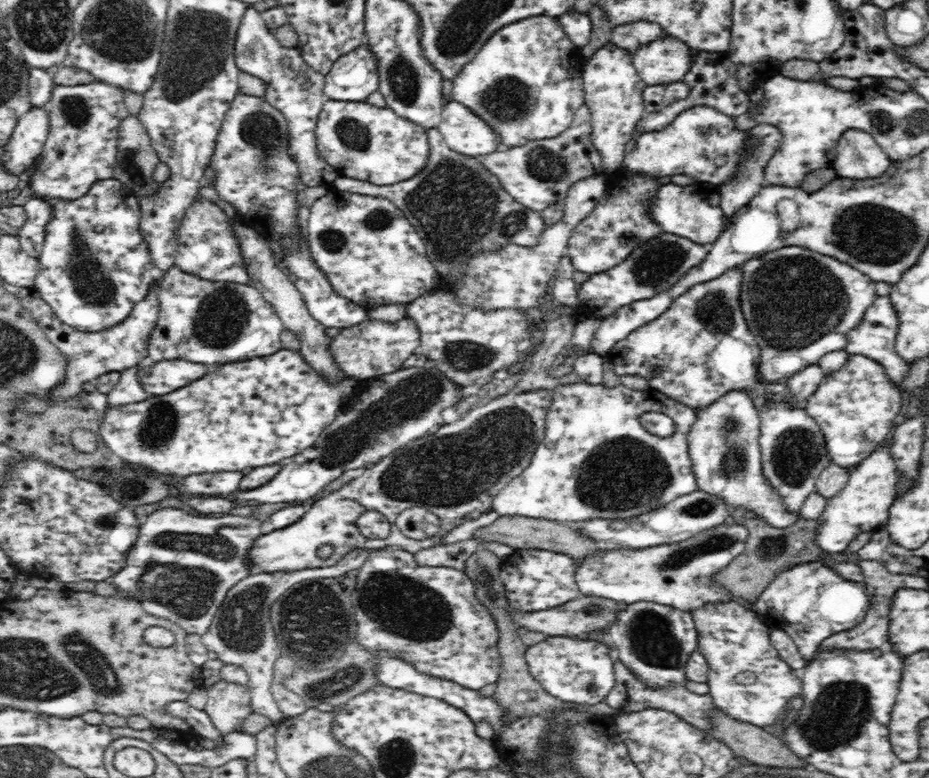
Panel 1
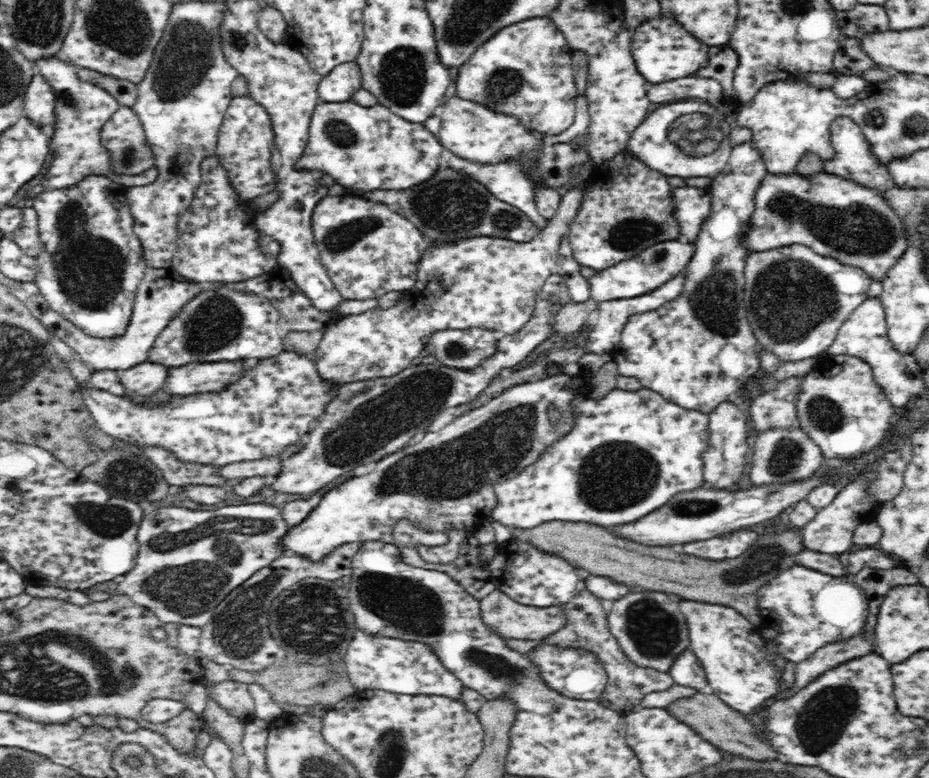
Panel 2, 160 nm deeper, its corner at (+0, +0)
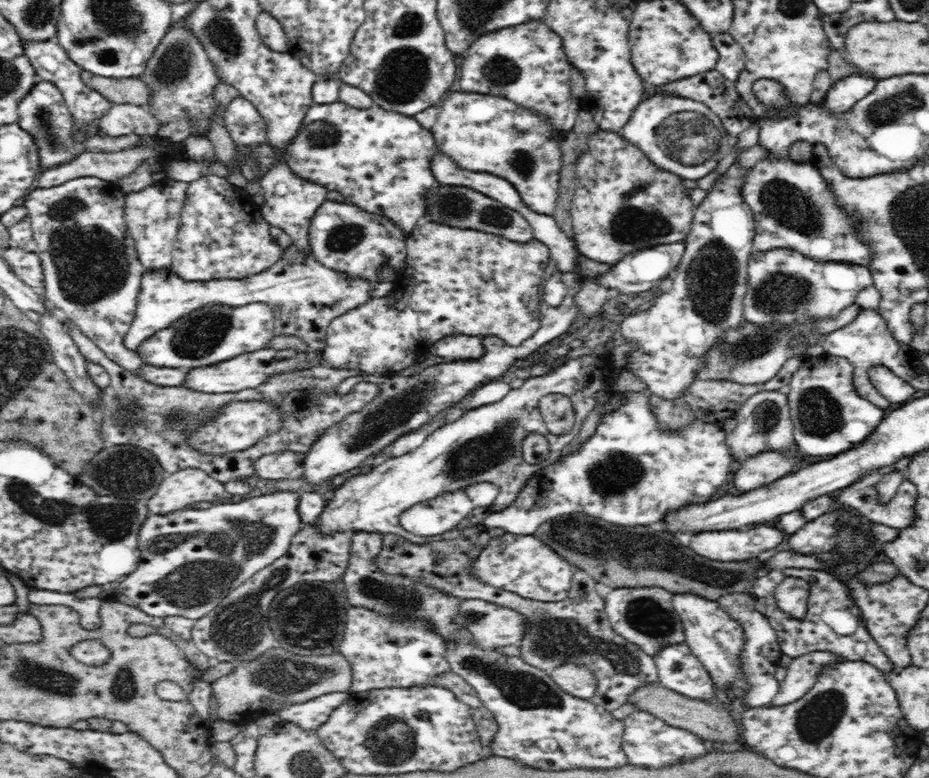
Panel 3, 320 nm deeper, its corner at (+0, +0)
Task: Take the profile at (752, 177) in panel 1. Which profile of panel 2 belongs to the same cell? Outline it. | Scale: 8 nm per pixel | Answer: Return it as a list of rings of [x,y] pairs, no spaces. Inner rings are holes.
[[[754,142],[750,144],[742,144],[742,146],[734,146],[731,148],[731,156],[726,163],[726,166],[722,168],[722,172],[712,179],[710,187],[710,213],[703,221],[700,230],[698,230],[698,236],[696,240],[692,241],[694,245],[694,254],[690,258],[690,262],[686,264],[684,268],[684,292],[680,296],[676,296],[674,300],[662,304],[660,308],[656,310],[650,310],[650,312],[638,312],[638,314],[632,314],[628,317],[628,322],[622,328],[621,339],[617,346],[611,350],[613,361],[618,365],[619,374],[622,376],[632,376],[637,378],[644,388],[653,390],[663,396],[666,400],[679,404],[682,407],[686,407],[688,410],[699,410],[704,414],[709,414],[715,409],[721,402],[727,401],[730,394],[742,394],[742,390],[746,390],[746,386],[750,386],[750,382],[754,382],[755,378],[760,378],[759,354],[756,352],[758,347],[758,340],[753,334],[752,327],[747,319],[744,302],[744,289],[745,289],[745,262],[749,257],[750,250],[745,245],[745,236],[749,231],[752,224],[752,216],[755,212],[754,204],[754,192],[756,188],[760,186],[762,178],[767,174],[767,166],[762,161],[761,155],[755,150]]]

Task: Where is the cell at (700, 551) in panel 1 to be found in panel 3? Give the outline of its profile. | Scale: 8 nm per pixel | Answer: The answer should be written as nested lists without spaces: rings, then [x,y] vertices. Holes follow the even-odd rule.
[[[765,524],[738,530],[704,530],[689,535],[689,547],[694,554],[716,562],[747,561],[774,551],[784,535]]]

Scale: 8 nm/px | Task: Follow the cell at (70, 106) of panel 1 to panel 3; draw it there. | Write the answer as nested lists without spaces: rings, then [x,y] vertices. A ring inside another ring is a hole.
[[[56,39],[21,40],[21,42],[26,56],[30,59],[38,74],[39,80],[52,82],[63,94],[66,107],[74,117],[75,127],[78,132],[88,132],[88,130],[82,130],[82,128],[88,128],[92,124],[92,120],[100,119],[111,110],[113,103],[106,100],[97,91],[89,88],[81,80],[82,70],[70,60],[68,53],[59,45]]]

